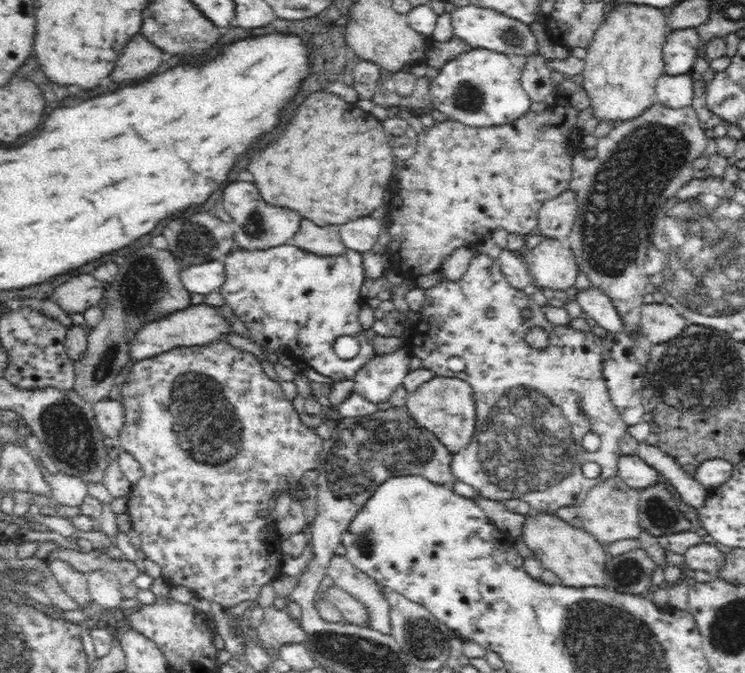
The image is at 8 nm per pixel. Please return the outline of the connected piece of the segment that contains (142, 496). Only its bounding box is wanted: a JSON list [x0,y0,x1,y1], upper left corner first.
[117,338,335,610]

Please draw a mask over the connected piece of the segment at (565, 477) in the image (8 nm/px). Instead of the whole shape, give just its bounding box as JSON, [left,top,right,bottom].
[404,254,628,512]

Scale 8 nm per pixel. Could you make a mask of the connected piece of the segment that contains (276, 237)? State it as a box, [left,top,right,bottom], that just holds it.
[258,202,302,249]

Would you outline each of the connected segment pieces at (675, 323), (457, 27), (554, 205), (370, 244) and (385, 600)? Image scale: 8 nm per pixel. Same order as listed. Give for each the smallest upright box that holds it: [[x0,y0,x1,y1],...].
[[642,303,686,345],[447,4,537,54],[536,188,578,241],[339,216,381,252],[330,555,392,634]]

